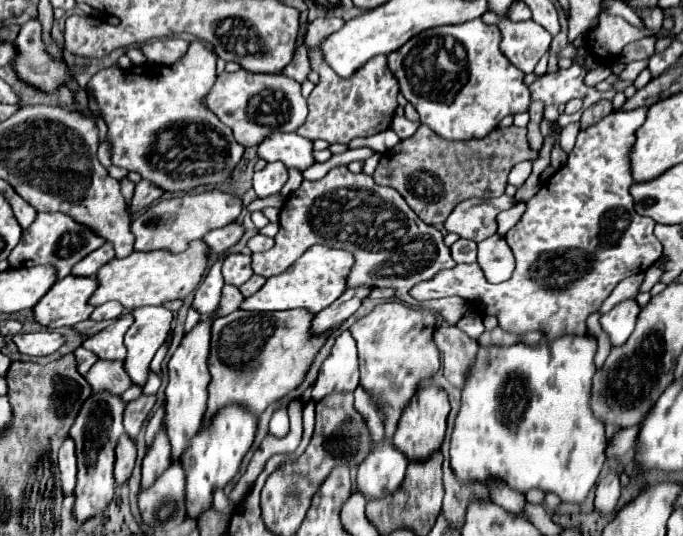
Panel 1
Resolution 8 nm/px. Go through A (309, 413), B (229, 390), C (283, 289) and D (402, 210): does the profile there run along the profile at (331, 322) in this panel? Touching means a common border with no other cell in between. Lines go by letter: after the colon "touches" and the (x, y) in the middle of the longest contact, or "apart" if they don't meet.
A: apart
B: touches (312, 333)
C: touches (330, 303)
D: touches (359, 286)

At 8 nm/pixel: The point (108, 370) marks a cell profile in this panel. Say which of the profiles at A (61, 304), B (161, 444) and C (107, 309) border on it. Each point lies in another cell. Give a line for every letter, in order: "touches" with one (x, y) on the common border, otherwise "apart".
A: apart
B: apart
C: apart

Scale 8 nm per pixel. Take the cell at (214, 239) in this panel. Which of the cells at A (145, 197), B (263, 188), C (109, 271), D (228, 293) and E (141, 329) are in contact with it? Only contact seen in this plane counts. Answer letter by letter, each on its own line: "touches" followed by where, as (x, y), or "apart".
A: apart
B: apart
C: touches (206, 247)
D: apart
E: apart

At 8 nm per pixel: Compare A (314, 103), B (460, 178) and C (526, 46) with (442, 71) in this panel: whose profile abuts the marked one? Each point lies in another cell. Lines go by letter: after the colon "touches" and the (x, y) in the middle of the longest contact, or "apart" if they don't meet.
A: touches (392, 73)
B: touches (456, 140)
C: touches (500, 45)

